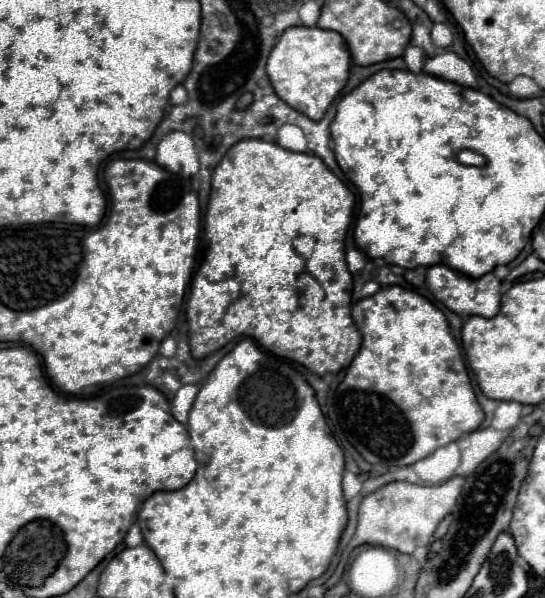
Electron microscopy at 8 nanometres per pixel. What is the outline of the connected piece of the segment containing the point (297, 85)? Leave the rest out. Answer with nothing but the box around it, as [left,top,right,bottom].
[266,27,350,121]

